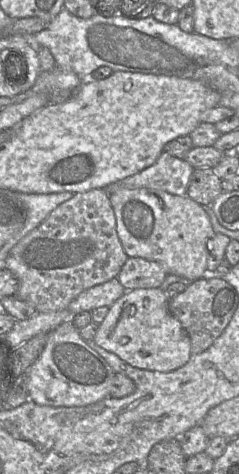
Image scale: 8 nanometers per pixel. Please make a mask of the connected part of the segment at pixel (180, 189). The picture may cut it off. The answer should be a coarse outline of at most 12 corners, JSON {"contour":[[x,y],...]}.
{"contour":[[164,150],[153,165],[109,185],[186,196],[194,167]]}

